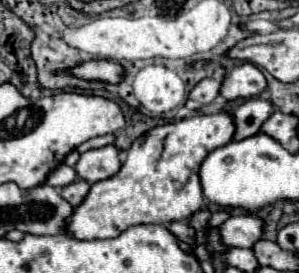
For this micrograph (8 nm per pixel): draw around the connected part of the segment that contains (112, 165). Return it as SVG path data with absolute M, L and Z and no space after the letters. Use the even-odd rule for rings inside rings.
M104 146L98 150L88 150L80 154L78 164L74 166L78 178L94 184L100 180L106 180L114 176L120 170L120 160L118 160L118 148L116 146Z

